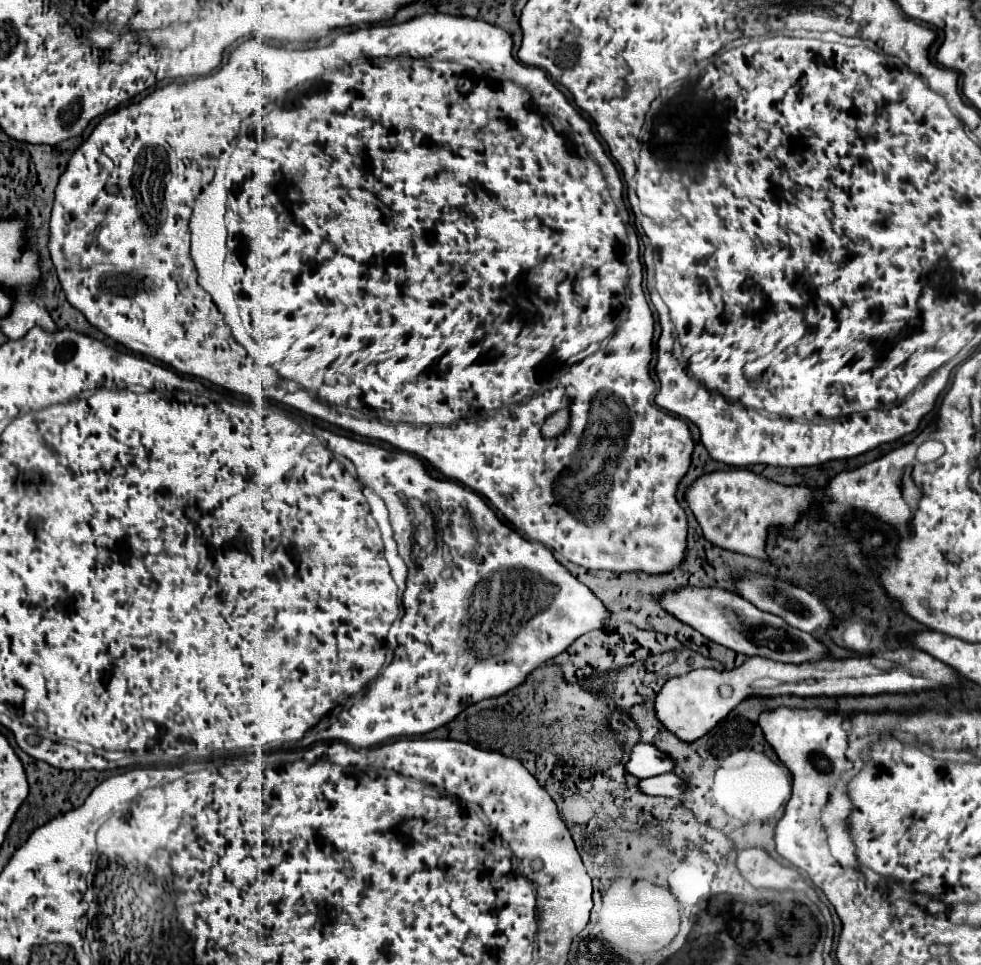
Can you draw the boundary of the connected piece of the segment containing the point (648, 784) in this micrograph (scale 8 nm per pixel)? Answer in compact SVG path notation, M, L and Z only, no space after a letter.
M667 773L661 777L641 779L639 787L647 795L663 795L663 797L681 797L685 793L685 781L675 773Z

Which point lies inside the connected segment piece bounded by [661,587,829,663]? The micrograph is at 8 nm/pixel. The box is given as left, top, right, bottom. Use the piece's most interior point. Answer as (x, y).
(724, 617)

